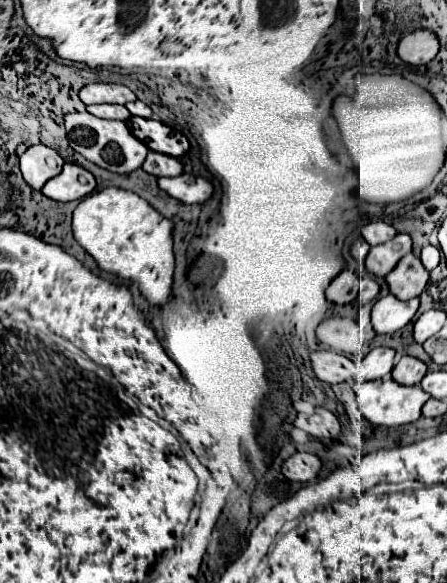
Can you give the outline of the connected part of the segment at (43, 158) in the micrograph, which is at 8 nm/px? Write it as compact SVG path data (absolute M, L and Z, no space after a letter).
M30 146L22 156L20 156L20 172L24 182L32 186L32 190L40 190L48 178L60 174L64 166L64 160L60 154L48 146Z

